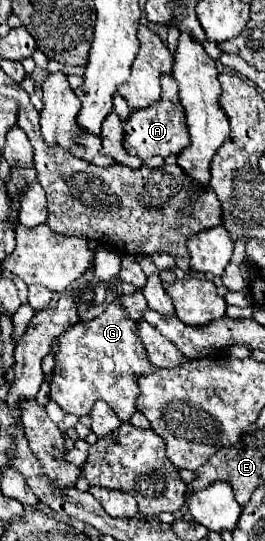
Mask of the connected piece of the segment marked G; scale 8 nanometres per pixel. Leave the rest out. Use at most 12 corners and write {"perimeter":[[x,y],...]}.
{"perimeter":[[122,296],[58,340],[50,400],[88,416],[120,422],[154,372]]}

